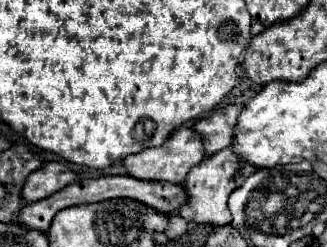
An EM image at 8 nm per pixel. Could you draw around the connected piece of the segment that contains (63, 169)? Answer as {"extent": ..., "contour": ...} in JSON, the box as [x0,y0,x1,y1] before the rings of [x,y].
{"extent":[22,162,78,202],"contour":[[[46,162],[26,178],[22,188],[22,198],[26,202],[38,202],[42,198],[56,194],[68,184],[74,184],[76,180],[78,174],[64,162]]]}

